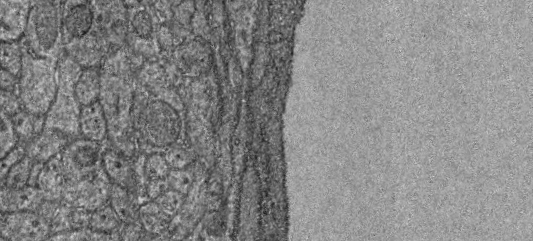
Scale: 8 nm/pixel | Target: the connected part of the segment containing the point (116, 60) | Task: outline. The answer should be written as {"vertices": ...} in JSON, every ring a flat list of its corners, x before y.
{"vertices":[[125,35,125,46,120,47,109,55,103,63,98,67,99,73,99,93,98,102,101,105,105,123,107,135,105,142,107,144,107,149,114,149,126,160,132,160,138,153,137,141,135,138,134,130,131,121,131,107,134,96,134,86,135,86,135,69,131,63,130,58,130,48,126,45,126,35]]}

